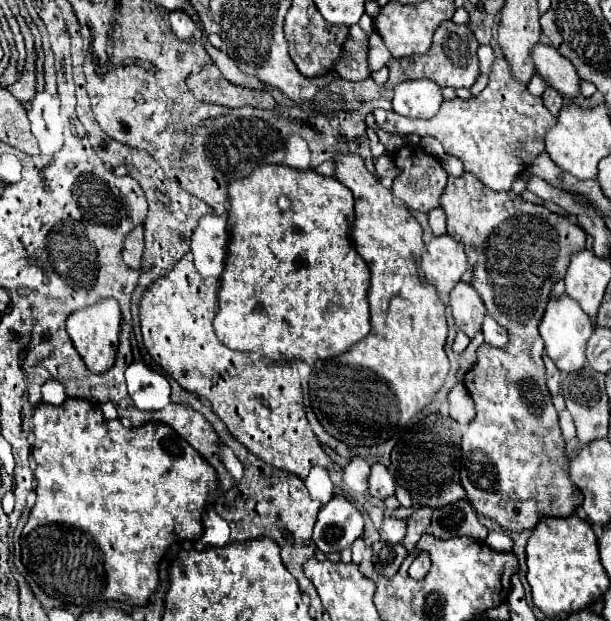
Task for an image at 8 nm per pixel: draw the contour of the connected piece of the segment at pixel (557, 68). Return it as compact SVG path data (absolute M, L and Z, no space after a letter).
M537 44L533 54L535 70L539 70L541 78L547 82L547 86L555 88L563 96L575 96L581 88L581 78L575 70L575 66L563 58L553 46Z

